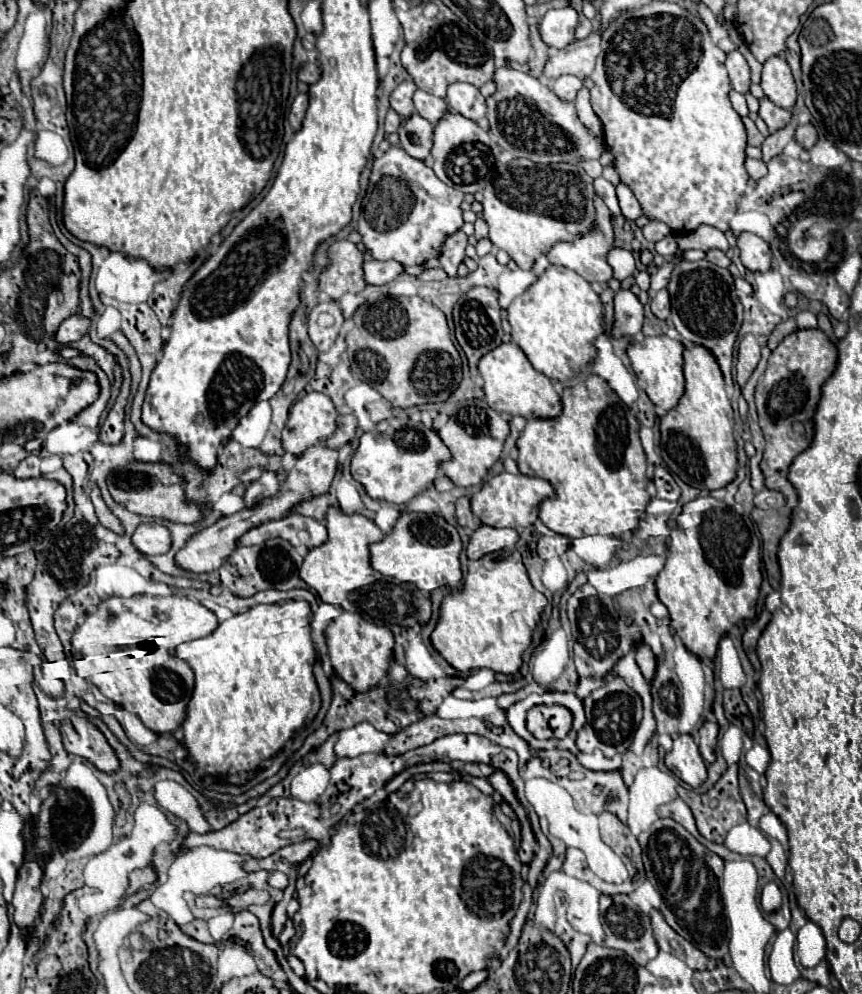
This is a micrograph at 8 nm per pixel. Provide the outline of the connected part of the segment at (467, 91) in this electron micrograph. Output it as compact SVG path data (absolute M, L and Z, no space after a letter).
M453 83L447 91L447 101L455 113L461 113L471 121L479 121L487 113L485 97L469 83Z

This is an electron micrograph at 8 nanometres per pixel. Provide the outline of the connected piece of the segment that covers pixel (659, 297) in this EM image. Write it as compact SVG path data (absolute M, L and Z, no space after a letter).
M665 289L657 291L651 299L651 311L655 317L659 319L667 319L669 317L669 293Z

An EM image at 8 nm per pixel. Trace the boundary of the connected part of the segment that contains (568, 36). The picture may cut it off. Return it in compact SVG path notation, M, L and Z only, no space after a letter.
M573 7L549 9L539 23L539 31L549 47L563 49L575 41L577 25L579 25L579 13Z

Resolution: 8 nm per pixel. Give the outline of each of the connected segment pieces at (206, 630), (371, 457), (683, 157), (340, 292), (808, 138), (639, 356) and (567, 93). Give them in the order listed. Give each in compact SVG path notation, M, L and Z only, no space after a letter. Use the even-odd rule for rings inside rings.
M109 597L99 603L97 613L91 613L83 625L73 633L73 663L79 677L89 679L107 699L121 705L123 709L141 717L141 721L155 733L173 733L185 719L185 709L193 693L193 671L187 661L177 659L175 647L185 641L207 637L217 629L217 617L213 611L187 597Z
M391 417L377 423L373 431L361 437L359 449L351 461L351 473L353 479L365 487L369 497L383 499L387 503L407 503L409 499L413 499L415 495L423 493L433 485L441 469L441 463L445 463L447 459L451 459L451 451L445 447L445 443L439 439L439 435L433 429L427 429L421 423L415 423L413 419L407 417ZM409 427L417 427L423 433L421 447L417 449L407 449L395 443L395 435L401 429Z
M651 1L651 3L643 5L641 9L623 11L609 25L609 29L603 33L601 53L597 57L597 67L595 67L593 75L591 75L591 79L595 81L595 87L591 89L591 107L593 107L595 115L601 119L601 123L603 123L605 147L615 157L613 167L619 173L621 183L625 183L633 191L633 195L637 197L637 201L641 203L643 215L649 221L661 221L661 223L665 223L677 235L691 233L699 225L711 225L711 227L715 227L715 229L719 229L719 231L725 233L729 229L731 217L737 211L737 201L745 193L747 181L749 181L749 173L745 169L747 133L745 133L745 125L743 125L741 117L737 115L737 111L731 107L731 101L729 101L731 83L729 83L727 69L725 69L725 53L711 41L711 35L709 35L705 23L697 15L693 15L687 9L679 7L677 3L665 3L665 1Z
M335 241L329 247L329 259L331 265L321 273L319 277L319 291L331 299L341 299L345 293L359 293L367 287L365 279L363 279L363 253L357 249L355 243L351 241Z
M811 123L809 125L799 125L797 133L795 133L795 139L797 139L797 143L801 147L811 149L815 145L815 141L817 141L817 131L815 131L815 127Z
M667 335L659 337L639 337L633 341L633 345L627 349L627 355L631 359L631 367L639 379L639 387L649 395L653 401L658 415L673 409L683 391L685 391L685 379L683 379L683 343L677 339L669 339Z
M563 75L553 85L553 93L557 97L561 97L563 101L575 101L575 95L579 89L581 89L581 79L577 79L573 75Z

